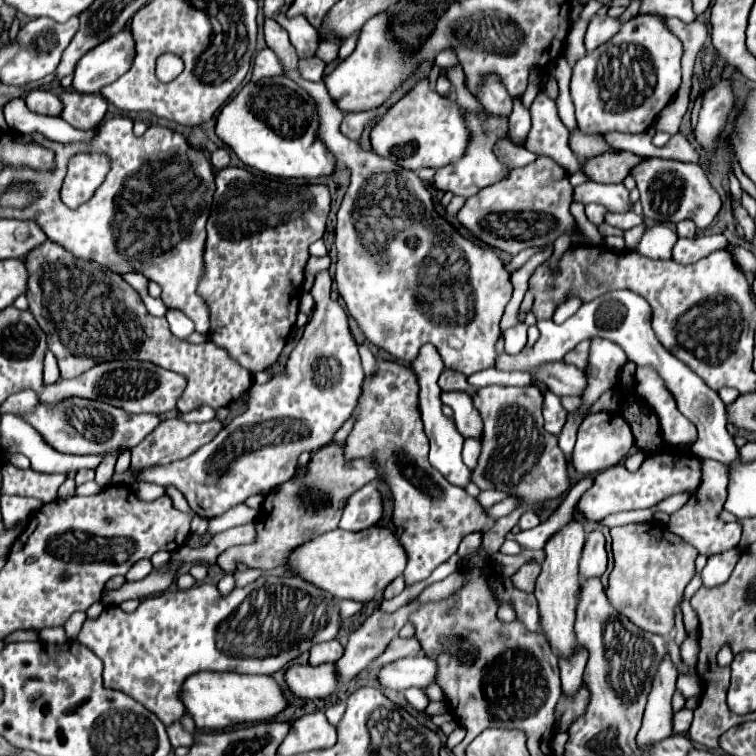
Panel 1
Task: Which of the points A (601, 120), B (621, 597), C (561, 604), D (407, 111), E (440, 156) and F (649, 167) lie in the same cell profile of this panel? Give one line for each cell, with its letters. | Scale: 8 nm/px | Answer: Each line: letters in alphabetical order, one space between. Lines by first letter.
A
B
C
D E
F

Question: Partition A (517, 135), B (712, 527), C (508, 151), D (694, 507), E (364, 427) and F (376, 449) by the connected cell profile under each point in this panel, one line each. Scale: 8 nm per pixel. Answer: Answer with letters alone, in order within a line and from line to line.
A
B D
C
E F

